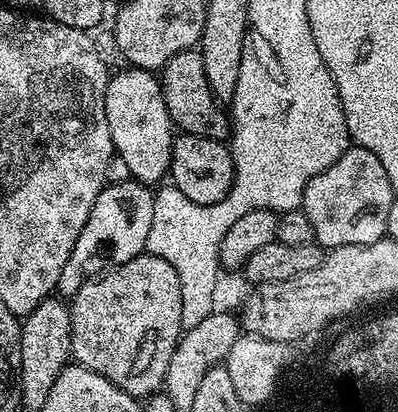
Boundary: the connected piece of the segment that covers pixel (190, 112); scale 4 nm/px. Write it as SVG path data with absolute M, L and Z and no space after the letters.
M198 49L176 53L162 68L160 82L164 93L164 105L168 105L170 120L179 132L208 137L209 139L229 140L232 134L232 119L222 112L223 104L215 99L204 73L202 52Z

